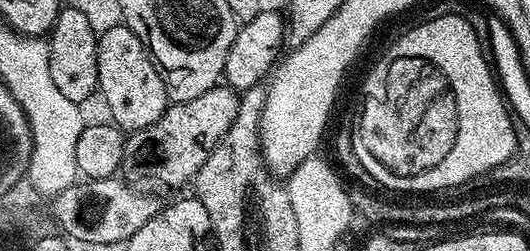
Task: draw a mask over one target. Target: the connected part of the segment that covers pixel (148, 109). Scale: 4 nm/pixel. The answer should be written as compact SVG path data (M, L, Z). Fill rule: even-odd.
M119 25L99 33L98 92L106 97L112 114L111 122L124 133L146 129L168 110L170 100L164 88L164 76L144 43L129 27Z

